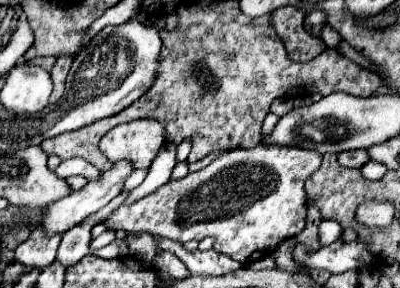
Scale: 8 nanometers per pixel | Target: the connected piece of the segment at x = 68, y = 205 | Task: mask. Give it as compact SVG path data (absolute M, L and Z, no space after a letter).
M120 159L116 161L110 169L102 171L102 175L94 181L88 181L86 187L82 187L80 191L74 191L70 193L68 197L56 201L56 205L50 205L46 211L44 211L44 217L42 217L42 229L48 233L48 235L54 235L54 233L64 233L68 229L72 229L74 225L78 225L80 221L84 221L88 215L100 211L104 205L108 205L124 187L124 181L126 177L134 171L134 165L126 159Z

